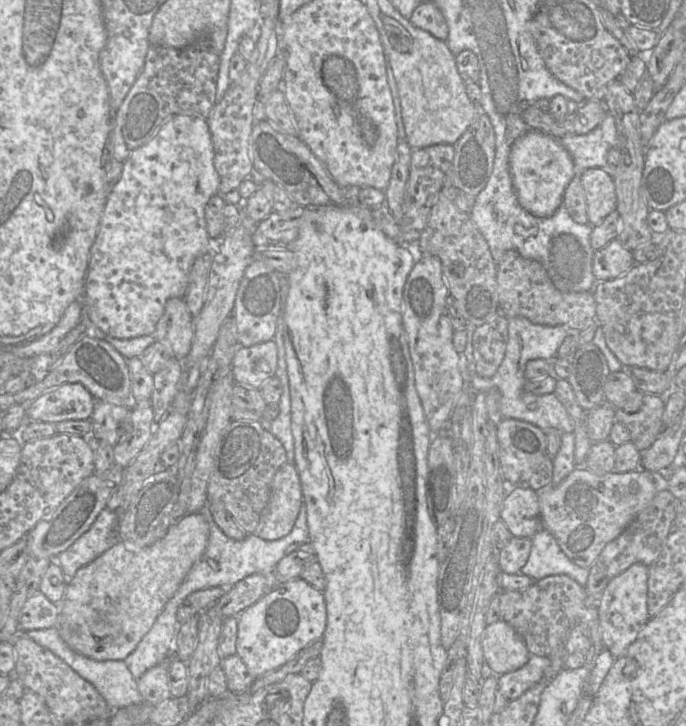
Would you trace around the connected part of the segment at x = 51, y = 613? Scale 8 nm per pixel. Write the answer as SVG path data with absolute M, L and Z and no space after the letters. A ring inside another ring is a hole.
M37 589L24 603L20 616L21 631L40 630L55 627L58 621L59 604L48 600Z

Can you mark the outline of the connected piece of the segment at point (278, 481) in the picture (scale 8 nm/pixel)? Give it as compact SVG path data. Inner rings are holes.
M287 462L274 476L269 502L254 533L264 540L278 540L288 535L302 502L298 470L294 463Z

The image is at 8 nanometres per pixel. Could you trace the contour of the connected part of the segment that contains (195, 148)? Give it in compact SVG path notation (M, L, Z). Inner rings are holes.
M174 115L167 119L158 129L156 134L145 144L142 146L136 148L135 150L132 151L132 153L129 155L129 157L126 159L126 161L123 163L123 169L121 176L116 183L116 185L113 187L112 191L107 197L106 205L104 207L104 211L101 217L100 221L100 226L97 232L97 236L95 238L95 241L90 249L90 260L89 260L89 266L88 266L88 271L86 274L86 279L85 279L85 287L84 287L84 294L83 294L83 305L84 305L84 312L90 319L90 321L98 327L100 330L102 330L104 333L117 338L117 339L130 339L130 338L136 338L140 336L145 336L145 335L151 335L155 329L158 321L160 320L161 316L163 315L165 304L167 300L170 298L174 297L179 297L179 298L184 298L187 292L187 287L188 287L188 278L189 278L189 273L190 269L195 261L195 259L207 252L213 251L214 252L214 245L215 242L209 237L207 229L206 229L206 219L205 219L205 206L208 202L208 200L215 194L219 193L219 185L220 185L220 178L219 175L215 169L214 166L214 148L213 148L213 143L211 139L211 133L209 129L209 125L207 122L207 119L203 118L197 118L197 117L192 117L192 116L187 116L187 115Z

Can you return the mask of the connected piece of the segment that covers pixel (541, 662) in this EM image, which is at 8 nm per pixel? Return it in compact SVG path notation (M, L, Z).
M531 654L527 663L519 669L496 675L498 690L509 701L515 700L543 679L549 665L549 657Z

